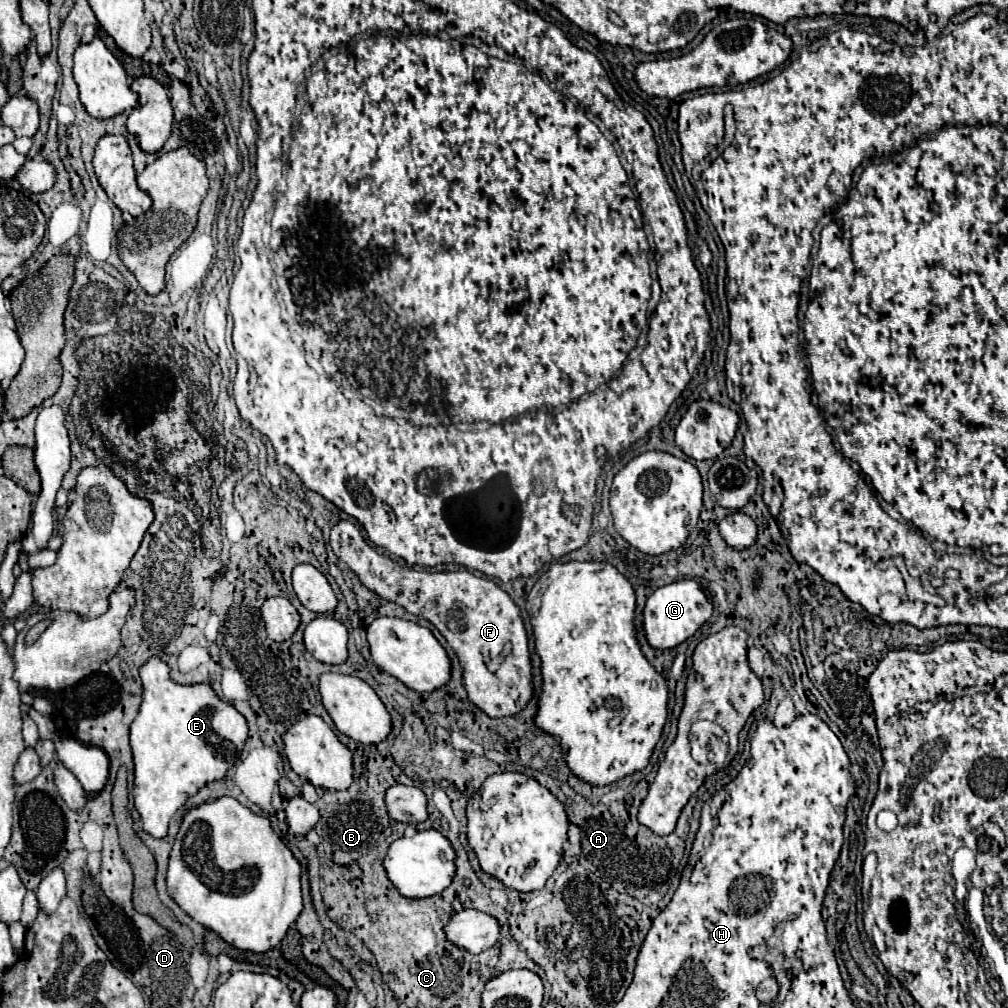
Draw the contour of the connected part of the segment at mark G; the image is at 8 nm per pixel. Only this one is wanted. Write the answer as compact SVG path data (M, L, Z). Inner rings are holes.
M680 580L658 588L644 608L644 632L652 648L674 648L688 640L712 616L712 600L696 580Z

